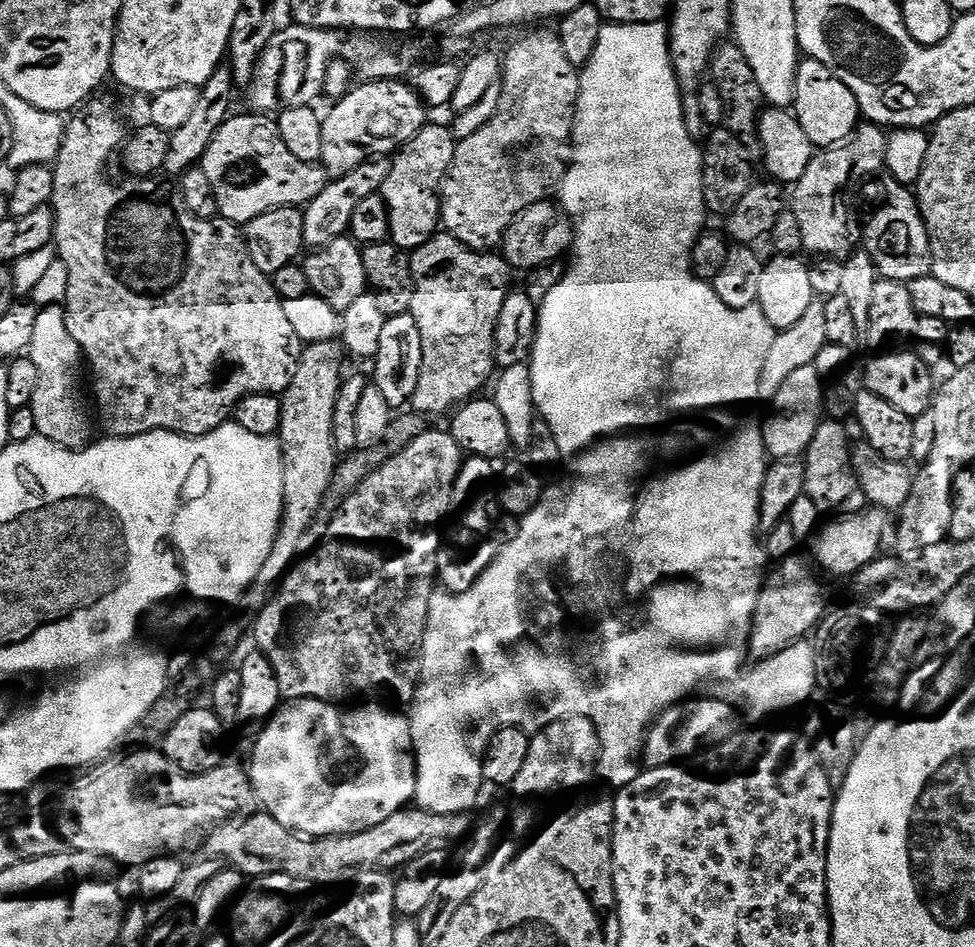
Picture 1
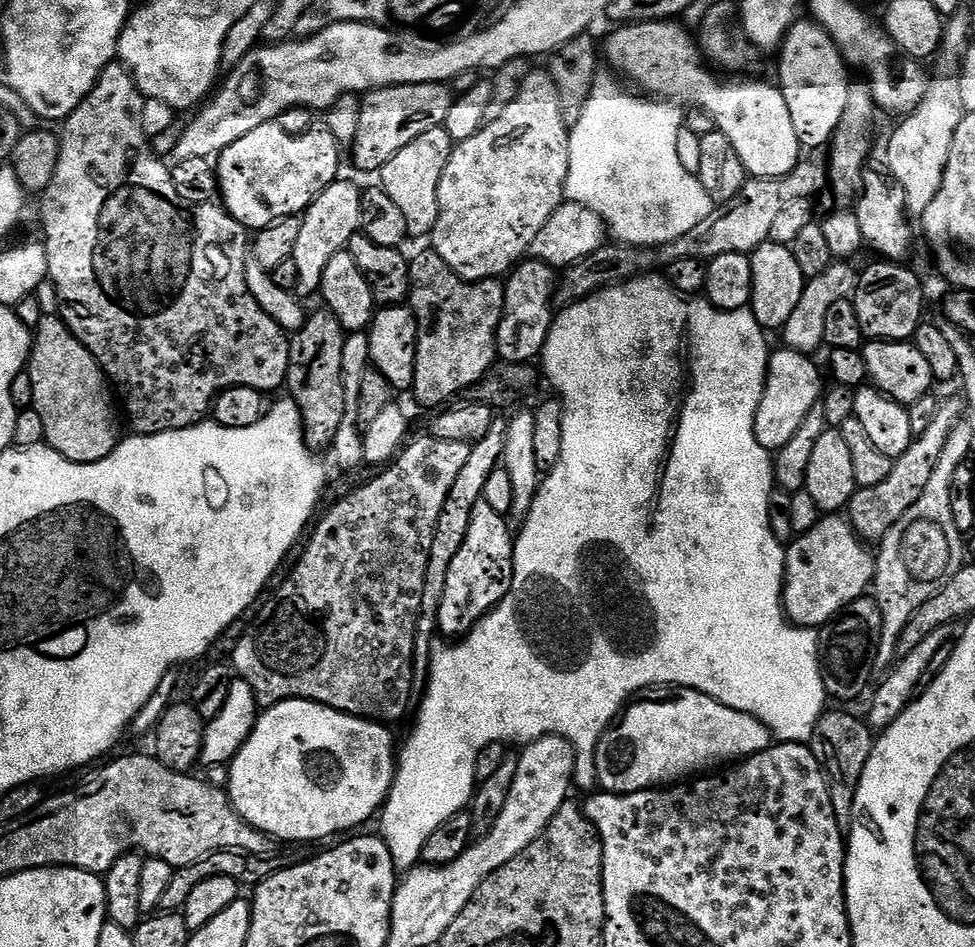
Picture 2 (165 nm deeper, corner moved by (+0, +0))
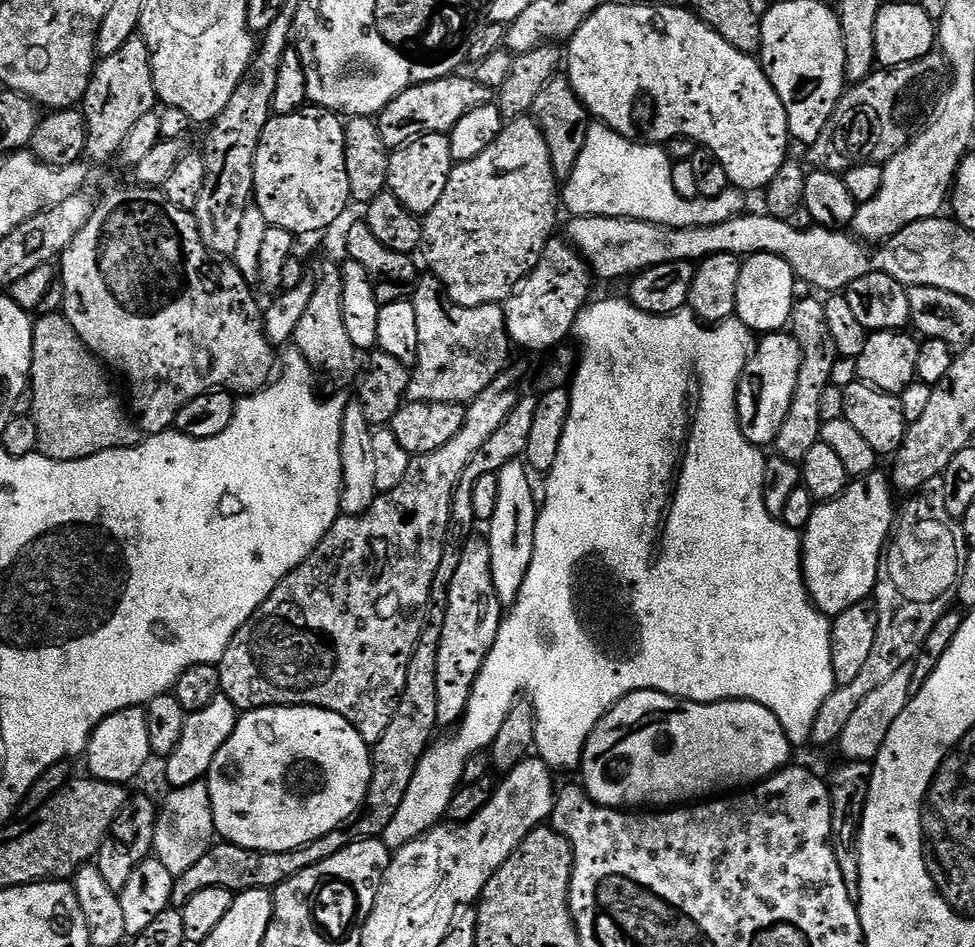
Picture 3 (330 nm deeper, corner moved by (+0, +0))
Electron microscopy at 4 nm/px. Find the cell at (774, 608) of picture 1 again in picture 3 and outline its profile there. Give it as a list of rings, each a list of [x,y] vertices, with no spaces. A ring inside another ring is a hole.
[[[877,470],[869,476],[853,479],[841,496],[817,503],[808,524],[802,529],[804,581],[818,611],[829,618],[840,616],[842,610],[850,610],[850,606],[869,599],[875,593],[880,558],[884,555],[898,515],[897,505],[892,505],[894,489],[891,479],[885,473],[883,476],[882,472]]]

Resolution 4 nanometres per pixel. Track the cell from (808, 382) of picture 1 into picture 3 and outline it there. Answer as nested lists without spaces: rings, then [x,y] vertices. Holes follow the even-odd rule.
[[[787,331],[769,332],[759,337],[754,351],[749,355],[748,364],[736,391],[736,413],[742,434],[757,446],[775,445],[778,430],[790,414],[790,402],[794,402],[794,390],[798,386],[800,369],[800,347]]]

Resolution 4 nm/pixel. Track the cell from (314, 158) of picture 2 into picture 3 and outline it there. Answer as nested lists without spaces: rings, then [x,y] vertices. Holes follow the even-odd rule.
[[[304,106],[285,116],[273,115],[260,135],[258,150],[254,154],[252,198],[254,206],[262,210],[262,218],[273,228],[281,228],[304,236],[307,232],[324,232],[340,220],[340,215],[353,203],[350,177],[346,174],[345,121],[326,108]]]

